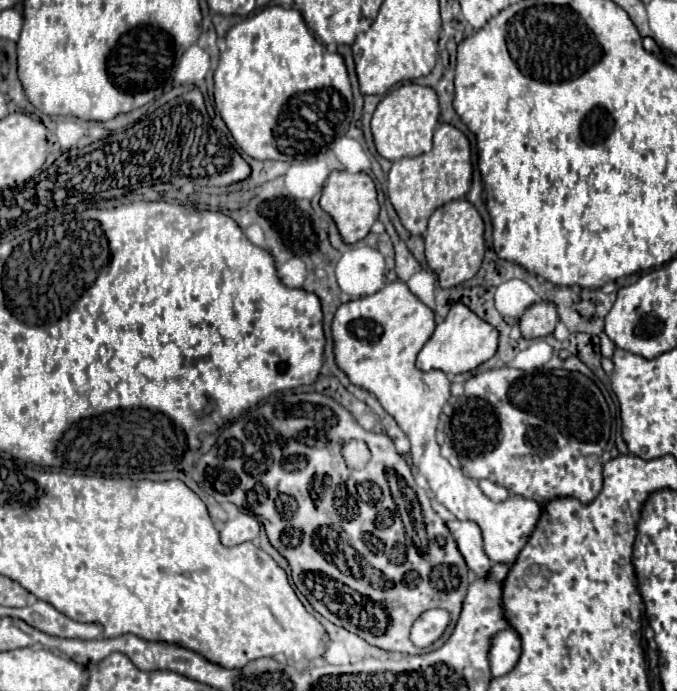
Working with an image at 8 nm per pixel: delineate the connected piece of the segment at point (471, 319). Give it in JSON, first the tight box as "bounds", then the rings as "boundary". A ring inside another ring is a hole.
{"bounds":[416,304,498,374],"boundary":[[[454,304],[440,322],[432,334],[432,338],[424,344],[416,358],[416,368],[418,370],[442,370],[444,374],[462,374],[470,372],[482,362],[490,360],[498,348],[498,332],[492,328],[488,322],[480,320],[468,306],[464,304]]]}

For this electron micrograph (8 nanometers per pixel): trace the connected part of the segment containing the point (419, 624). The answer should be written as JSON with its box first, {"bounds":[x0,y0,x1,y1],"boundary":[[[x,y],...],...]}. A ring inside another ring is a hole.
{"bounds":[410,608,450,648],"boundary":[[[440,608],[428,610],[428,612],[424,612],[414,622],[410,638],[412,638],[412,642],[418,648],[426,648],[426,646],[430,646],[432,642],[436,642],[444,634],[448,622],[450,622],[450,616],[444,616],[444,610],[440,610]]]}

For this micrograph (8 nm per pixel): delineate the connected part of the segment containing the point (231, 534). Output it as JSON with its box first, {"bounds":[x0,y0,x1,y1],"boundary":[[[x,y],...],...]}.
{"bounds":[220,514,258,546],"boundary":[[[240,514],[236,520],[228,520],[220,530],[224,546],[236,546],[244,540],[254,540],[258,536],[258,520],[252,514]]]}

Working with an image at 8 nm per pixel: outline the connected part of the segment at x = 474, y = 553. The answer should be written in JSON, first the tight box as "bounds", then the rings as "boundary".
{"bounds":[446,520,492,578],"boundary":[[[450,520],[446,522],[446,526],[450,528],[468,568],[476,574],[476,578],[484,578],[488,576],[488,572],[492,570],[492,562],[486,556],[484,548],[482,548],[482,534],[480,528],[474,522],[462,522],[462,520]]]}

